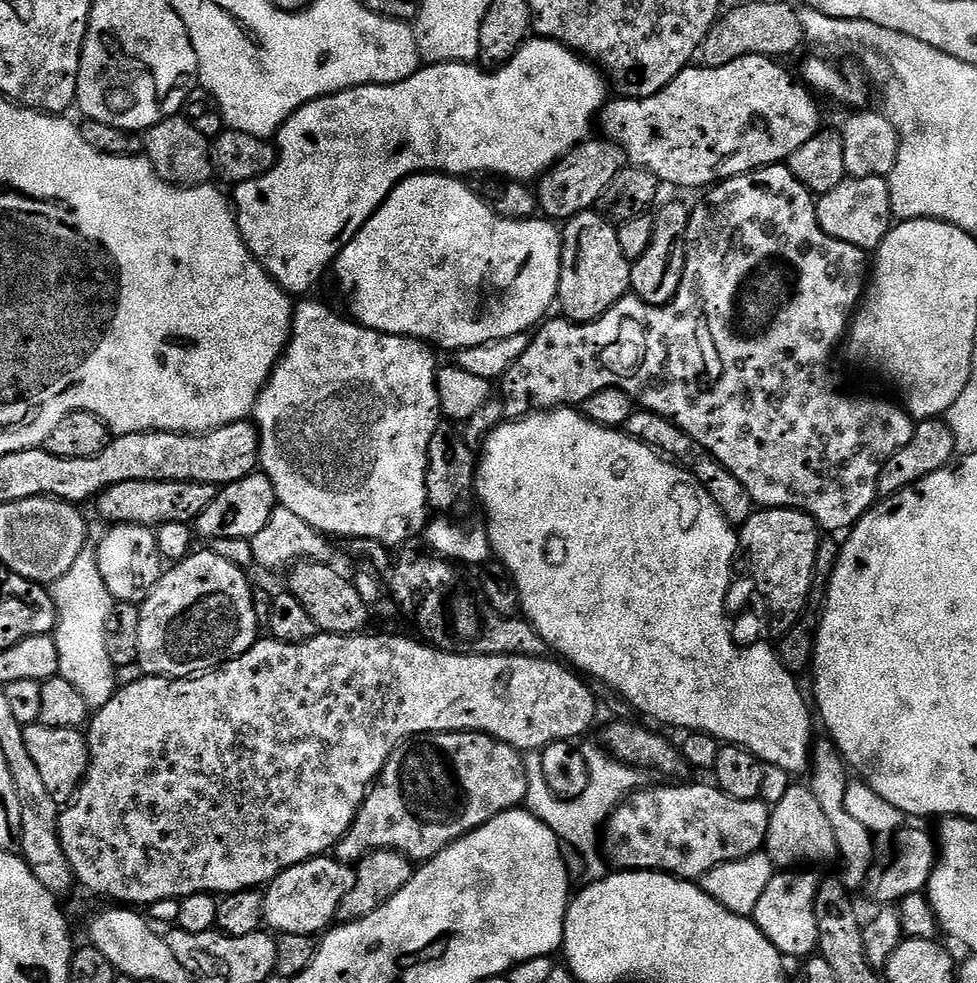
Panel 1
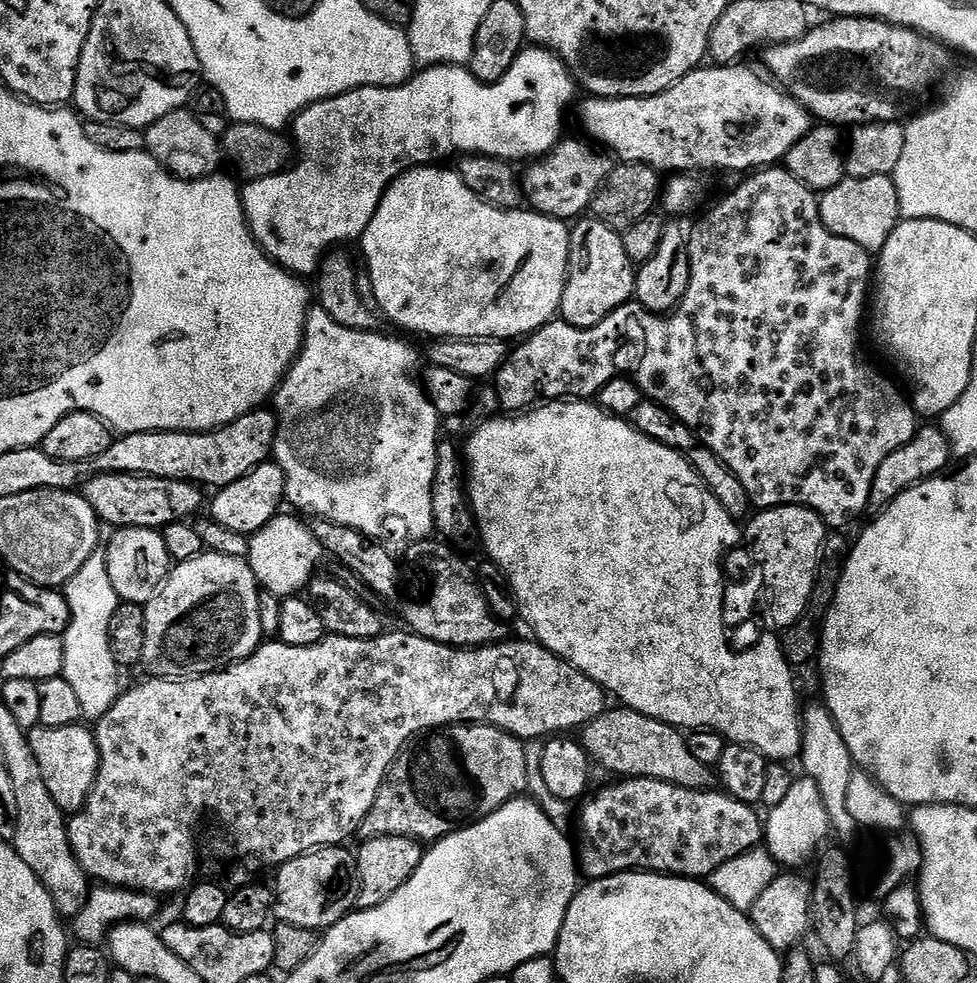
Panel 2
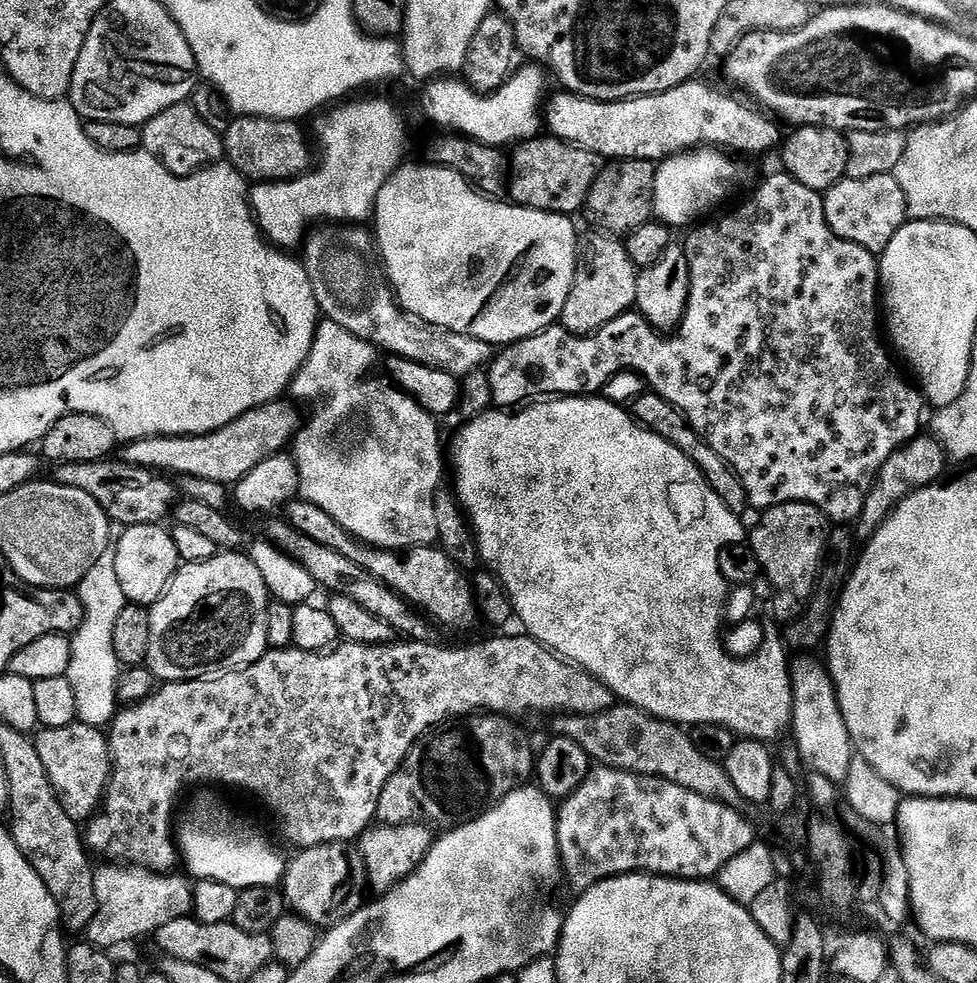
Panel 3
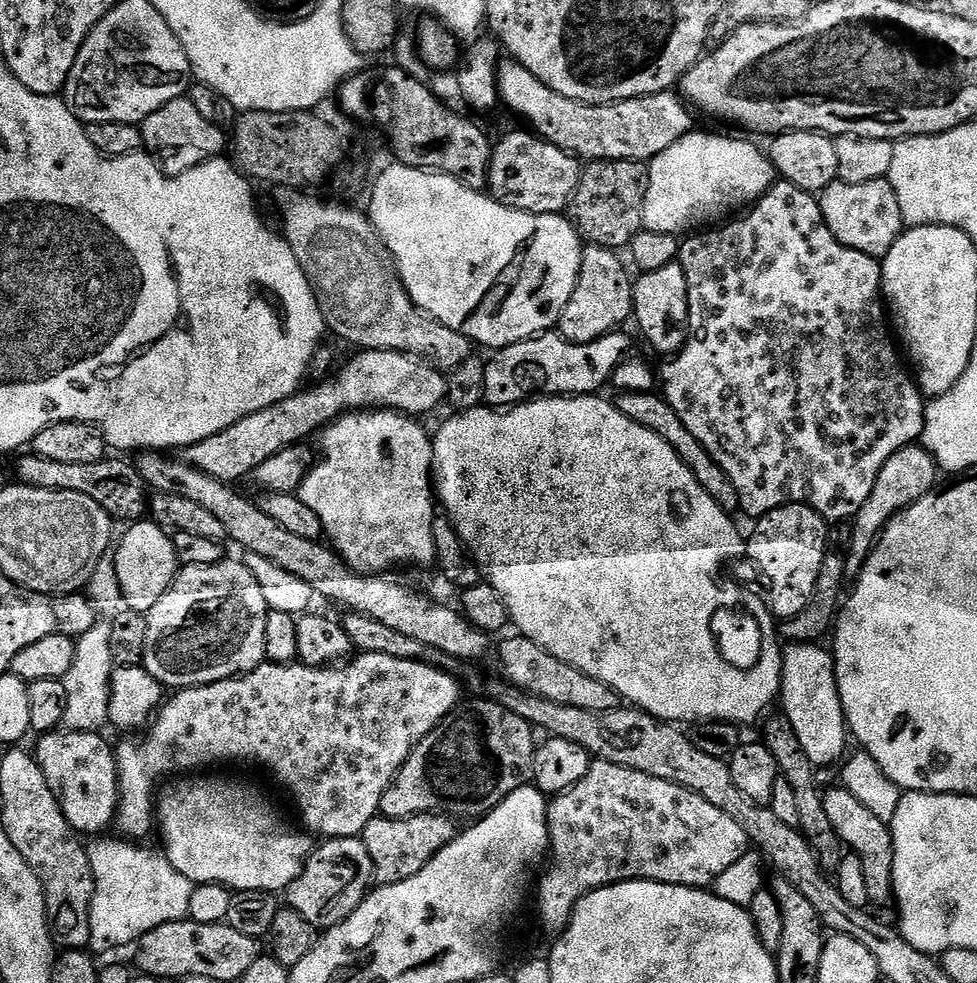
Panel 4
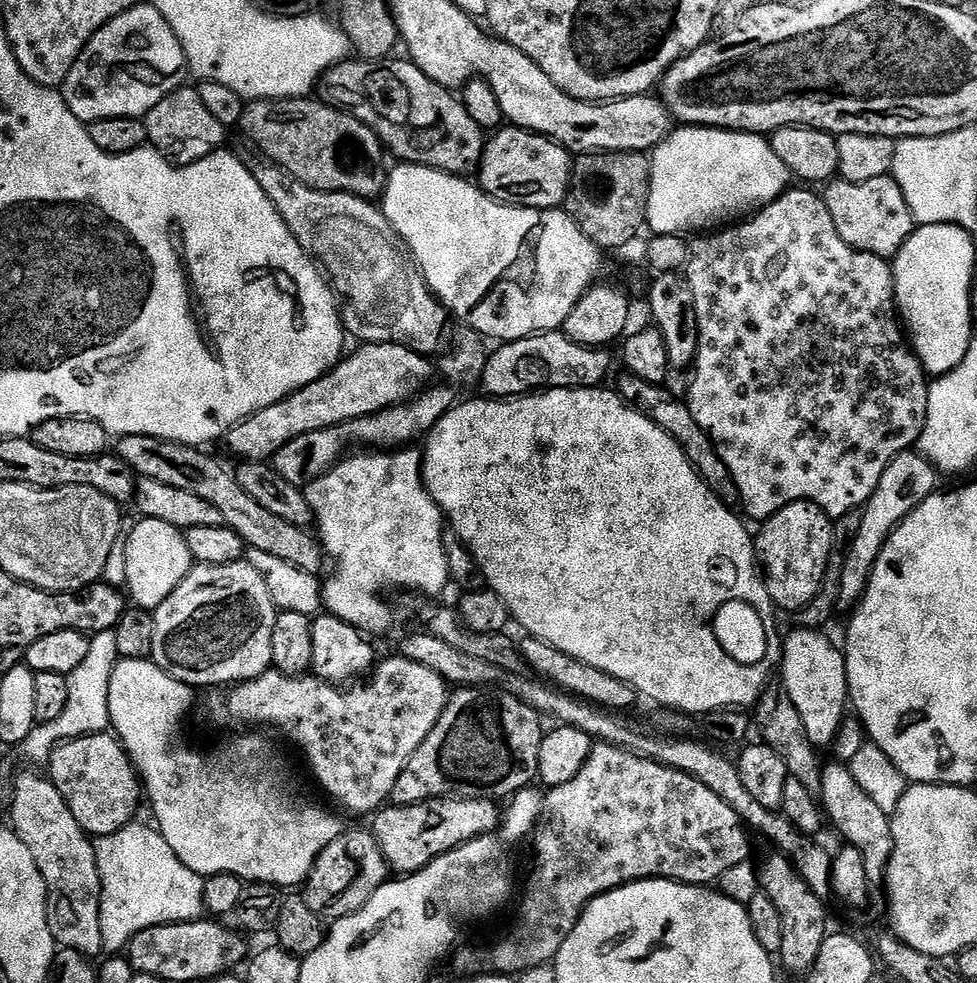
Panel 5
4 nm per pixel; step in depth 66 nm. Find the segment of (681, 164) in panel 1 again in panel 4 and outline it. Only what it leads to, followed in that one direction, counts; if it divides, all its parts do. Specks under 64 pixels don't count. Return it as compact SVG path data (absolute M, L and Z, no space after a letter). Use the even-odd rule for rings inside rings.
M515 62L500 65L500 99L512 112L529 120L537 136L585 161L638 160L651 162L693 131L693 109L671 91L657 96L617 100L614 104L583 104L550 90L528 68Z

